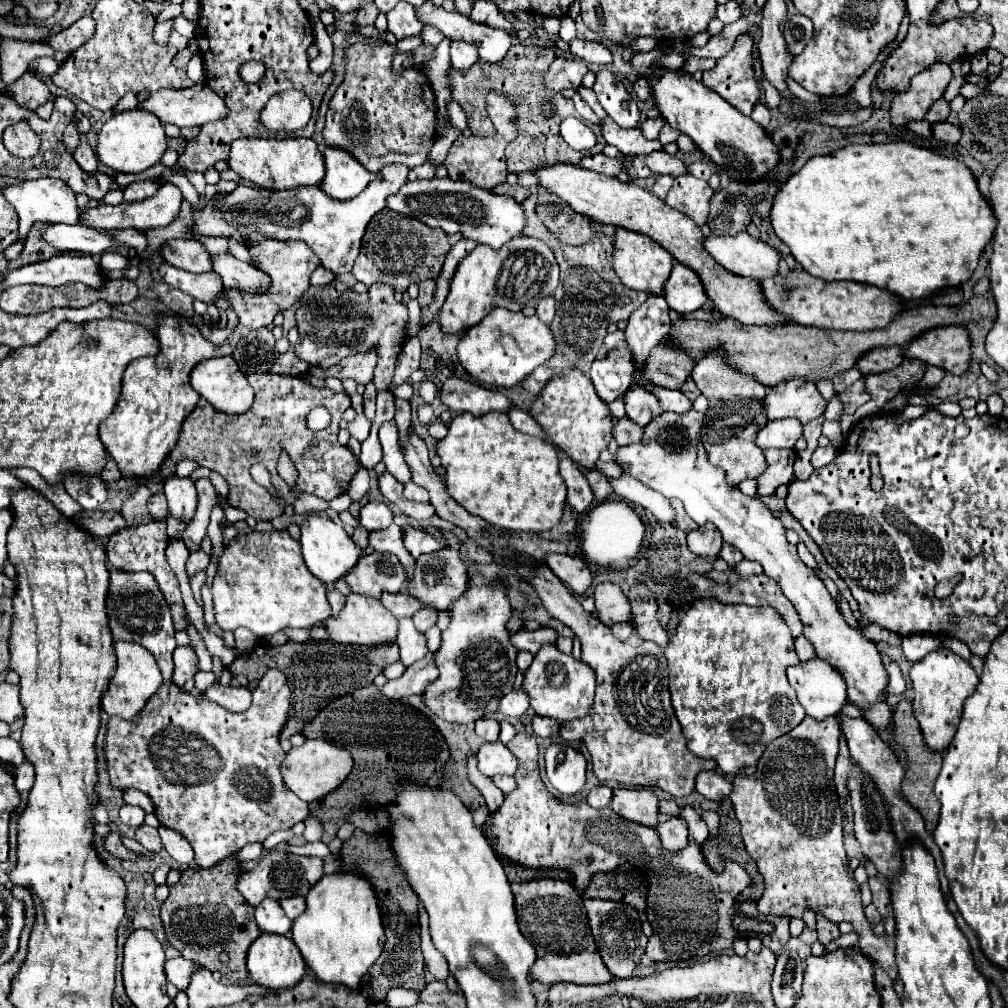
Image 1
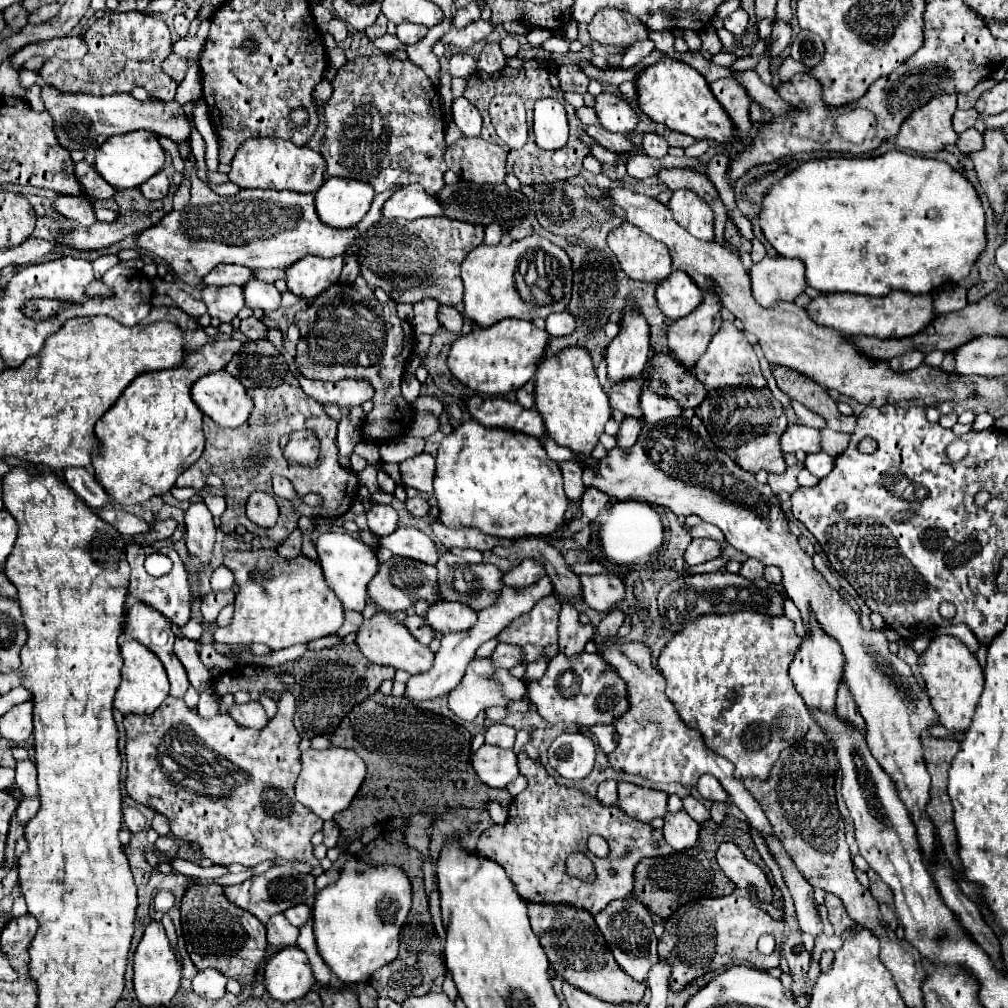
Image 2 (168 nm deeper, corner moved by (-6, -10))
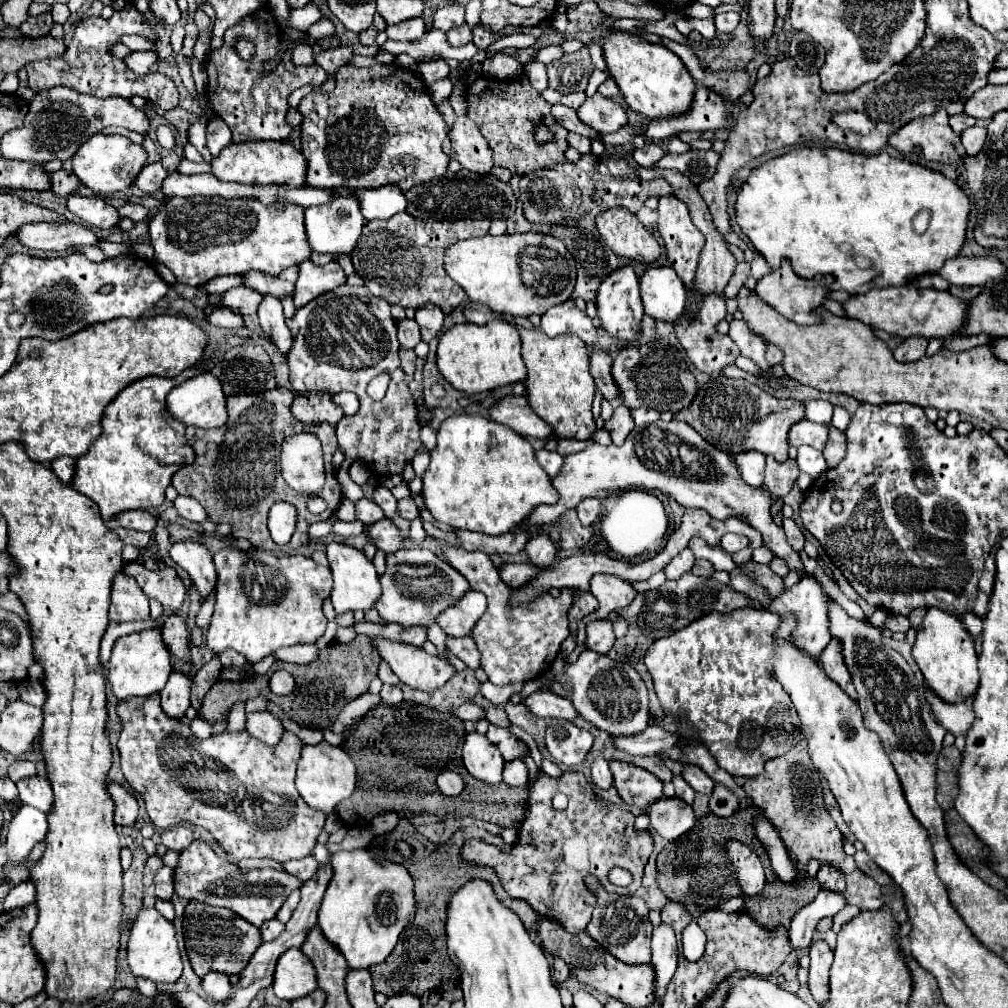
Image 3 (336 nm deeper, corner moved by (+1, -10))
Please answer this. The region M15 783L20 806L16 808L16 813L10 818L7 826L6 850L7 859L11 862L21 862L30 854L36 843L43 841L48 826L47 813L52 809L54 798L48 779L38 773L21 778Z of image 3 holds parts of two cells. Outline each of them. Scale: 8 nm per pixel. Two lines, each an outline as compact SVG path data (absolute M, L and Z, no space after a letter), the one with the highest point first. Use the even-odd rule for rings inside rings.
M36 773L17 780L18 799L20 805L33 806L34 809L49 813L53 806L53 792L48 779Z
M20 805L7 826L7 859L21 862L36 843L43 841L47 832L47 813L33 806Z

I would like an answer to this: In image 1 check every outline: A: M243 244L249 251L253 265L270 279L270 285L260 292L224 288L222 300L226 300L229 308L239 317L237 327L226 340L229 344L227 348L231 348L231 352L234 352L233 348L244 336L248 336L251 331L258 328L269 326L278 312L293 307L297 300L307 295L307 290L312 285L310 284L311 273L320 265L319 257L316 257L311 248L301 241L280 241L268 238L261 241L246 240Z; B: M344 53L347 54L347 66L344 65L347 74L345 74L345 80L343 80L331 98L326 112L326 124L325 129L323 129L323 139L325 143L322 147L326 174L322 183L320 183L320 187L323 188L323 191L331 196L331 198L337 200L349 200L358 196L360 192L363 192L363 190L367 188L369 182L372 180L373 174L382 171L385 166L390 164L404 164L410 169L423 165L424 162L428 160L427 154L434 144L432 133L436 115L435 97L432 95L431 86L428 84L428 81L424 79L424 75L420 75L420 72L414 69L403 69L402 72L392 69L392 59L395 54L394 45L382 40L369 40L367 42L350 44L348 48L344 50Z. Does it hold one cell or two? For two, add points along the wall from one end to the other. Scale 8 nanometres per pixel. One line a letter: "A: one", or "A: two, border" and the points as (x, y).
A: one
B: two, border (324, 145), (335, 145), (345, 148), (372, 174)

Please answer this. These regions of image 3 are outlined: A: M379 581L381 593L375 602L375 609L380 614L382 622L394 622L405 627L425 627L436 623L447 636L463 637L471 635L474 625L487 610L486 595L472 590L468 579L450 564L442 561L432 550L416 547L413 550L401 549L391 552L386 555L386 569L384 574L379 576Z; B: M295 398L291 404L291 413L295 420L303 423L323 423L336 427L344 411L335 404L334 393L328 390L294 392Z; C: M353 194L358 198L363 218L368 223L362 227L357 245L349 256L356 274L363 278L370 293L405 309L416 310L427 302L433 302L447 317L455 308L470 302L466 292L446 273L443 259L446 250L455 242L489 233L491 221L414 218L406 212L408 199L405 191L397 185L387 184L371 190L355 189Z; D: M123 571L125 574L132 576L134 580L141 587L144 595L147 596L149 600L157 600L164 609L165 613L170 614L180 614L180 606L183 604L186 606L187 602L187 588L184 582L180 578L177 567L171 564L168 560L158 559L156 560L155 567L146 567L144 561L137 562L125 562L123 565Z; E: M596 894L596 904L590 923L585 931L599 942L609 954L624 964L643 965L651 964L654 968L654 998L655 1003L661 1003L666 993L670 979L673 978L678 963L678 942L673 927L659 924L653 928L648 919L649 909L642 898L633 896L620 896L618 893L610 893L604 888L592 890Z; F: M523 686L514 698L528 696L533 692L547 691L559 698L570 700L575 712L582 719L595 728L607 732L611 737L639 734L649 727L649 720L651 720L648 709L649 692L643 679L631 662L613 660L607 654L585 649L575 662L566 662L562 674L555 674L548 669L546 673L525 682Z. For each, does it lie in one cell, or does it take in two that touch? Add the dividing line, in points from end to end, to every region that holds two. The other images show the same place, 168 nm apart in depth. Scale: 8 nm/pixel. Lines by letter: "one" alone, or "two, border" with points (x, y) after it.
A: two, border (470, 589), (448, 608), (444, 609), (434, 619), (435, 622)
B: one
C: two, border (405, 212), (395, 213), (388, 219), (374, 218), (368, 221)
D: one
E: two, border (653, 928), (650, 934), (650, 963)
F: one

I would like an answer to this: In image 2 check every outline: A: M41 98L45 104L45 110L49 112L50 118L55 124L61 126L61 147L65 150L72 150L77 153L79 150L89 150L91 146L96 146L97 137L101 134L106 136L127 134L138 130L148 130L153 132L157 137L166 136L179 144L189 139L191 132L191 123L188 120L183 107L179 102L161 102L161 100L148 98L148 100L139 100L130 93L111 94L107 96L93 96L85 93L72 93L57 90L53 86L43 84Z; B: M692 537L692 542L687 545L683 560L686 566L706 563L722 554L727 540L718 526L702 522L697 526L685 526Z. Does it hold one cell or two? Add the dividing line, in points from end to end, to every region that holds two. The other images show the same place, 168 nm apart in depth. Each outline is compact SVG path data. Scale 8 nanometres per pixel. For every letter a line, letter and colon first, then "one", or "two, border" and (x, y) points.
A: one
B: two, border (692, 538), (700, 536), (709, 537), (722, 547)

